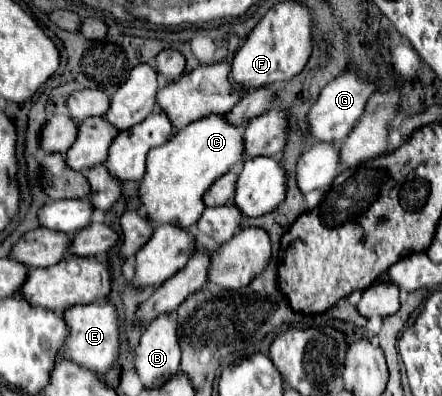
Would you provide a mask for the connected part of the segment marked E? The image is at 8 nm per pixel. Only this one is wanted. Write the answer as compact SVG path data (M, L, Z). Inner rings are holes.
M95 301L87 305L73 305L65 311L65 321L69 321L69 341L65 345L65 359L77 361L77 365L85 365L99 375L105 375L111 367L119 363L121 351L121 335L119 335L119 317L117 309L109 301Z

